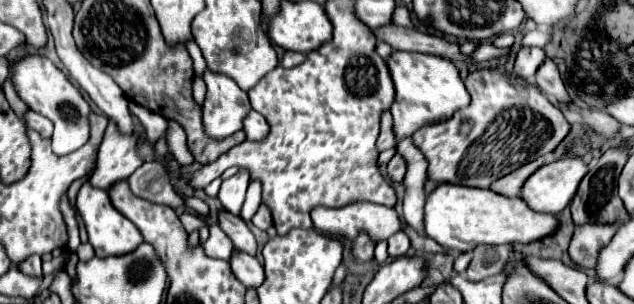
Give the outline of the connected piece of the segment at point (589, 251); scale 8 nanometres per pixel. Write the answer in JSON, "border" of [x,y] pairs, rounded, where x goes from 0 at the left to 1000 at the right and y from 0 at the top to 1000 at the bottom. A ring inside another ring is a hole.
{"border":[[[909,743],[896,836],[918,882],[940,882],[943,836],[968,783],[975,743]]]}

